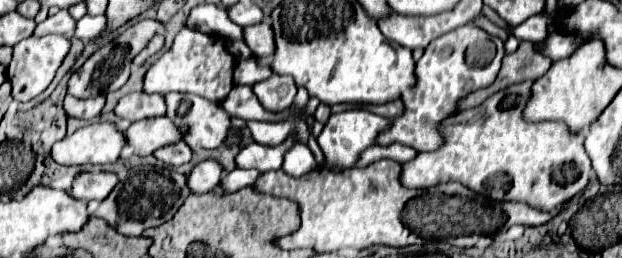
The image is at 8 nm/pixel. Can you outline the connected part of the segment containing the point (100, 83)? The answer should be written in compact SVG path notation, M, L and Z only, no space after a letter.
M139 20L133 26L129 26L127 30L123 30L119 36L115 36L113 40L109 40L105 46L101 46L71 78L69 78L69 94L77 96L77 98L91 98L91 96L99 96L99 94L107 94L113 90L119 90L127 78L129 78L129 66L131 60L145 48L145 44L151 40L151 36L155 34L155 30L161 24L155 20Z

